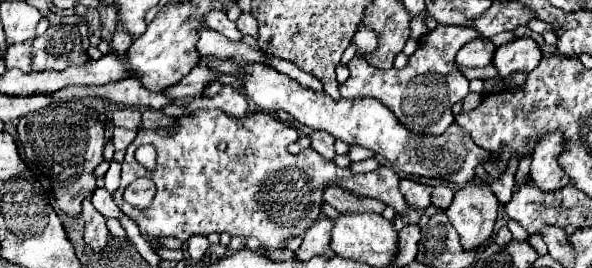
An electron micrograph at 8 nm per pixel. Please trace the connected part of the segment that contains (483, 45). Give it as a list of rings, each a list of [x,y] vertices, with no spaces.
[[[472,40],[464,44],[464,48],[458,50],[456,54],[456,64],[460,68],[478,68],[478,66],[488,66],[492,62],[496,46],[490,40]]]

